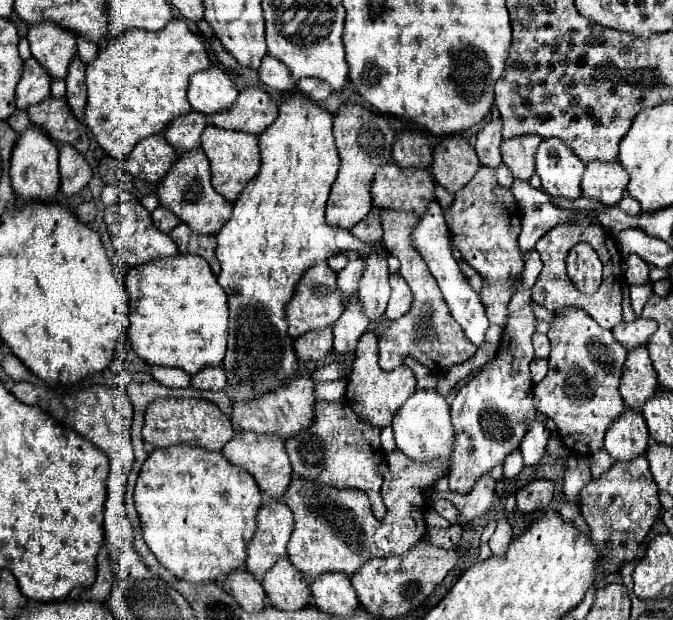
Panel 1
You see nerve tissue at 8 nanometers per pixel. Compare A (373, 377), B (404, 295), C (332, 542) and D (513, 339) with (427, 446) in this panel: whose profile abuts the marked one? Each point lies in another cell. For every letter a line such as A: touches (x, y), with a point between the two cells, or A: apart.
A: touches (400, 407)
B: apart
C: touches (414, 460)
D: touches (453, 439)

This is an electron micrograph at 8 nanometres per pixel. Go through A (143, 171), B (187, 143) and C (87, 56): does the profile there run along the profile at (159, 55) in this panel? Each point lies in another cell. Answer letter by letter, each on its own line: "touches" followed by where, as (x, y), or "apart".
A: touches (139, 141)
B: touches (175, 119)
C: touches (96, 57)

